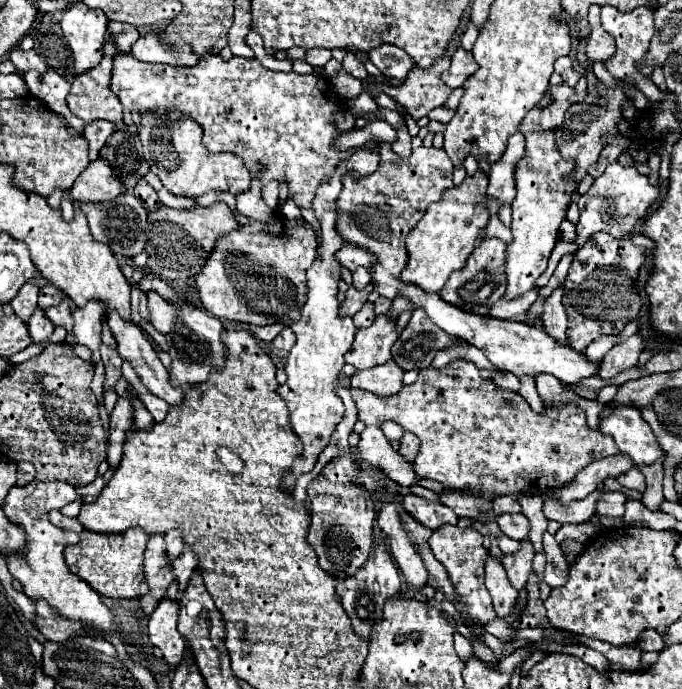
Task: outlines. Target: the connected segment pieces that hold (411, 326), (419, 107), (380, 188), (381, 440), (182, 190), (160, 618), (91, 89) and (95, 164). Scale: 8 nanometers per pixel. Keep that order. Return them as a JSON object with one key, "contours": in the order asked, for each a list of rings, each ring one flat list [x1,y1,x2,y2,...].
{"contours":[[[416,309,406,325,406,329,400,333,396,347,392,347,392,359,400,363,400,367,408,369,424,369,432,363,434,353,444,347,470,347,464,339,452,337,446,331,440,331,436,327,424,309]],[[442,55,435,59,434,65,428,69,414,67,412,73,404,79,402,85,394,87,380,79,374,79,376,87,372,87,370,95,376,95,378,91,388,93,392,99,396,99,414,119,420,119,428,115,434,107,440,107,446,103,448,95,452,93,450,87,444,87,440,81,440,73,451,64,451,59]],[[380,143,378,151,380,151,380,165,372,175,356,179,352,173,346,173,342,177,342,185,344,185,342,195,346,197,346,201,354,201,354,211,352,213,342,211,340,197,338,197,336,231,346,243,366,249,376,257,376,263,372,265,374,289,382,297,394,299,396,291,400,291,400,283,396,283,396,275,400,275,408,259,404,239,408,231,418,223,420,215,424,215,428,205,440,201,442,195,450,187,454,187,452,185,454,165,448,159,448,155,436,147,430,149,418,147,406,159,396,155,390,143]],[[366,427,360,433,358,455,366,463,382,469,390,479,404,487,414,487,422,481,416,475,414,465,408,463,396,449,392,449,390,441,384,437,380,427]],[[182,115,178,125,170,125,160,117,142,117,140,141,144,145,144,161,172,195,200,197,212,189,222,189,236,195,248,191,250,187,250,173,242,159,232,153,210,153,202,145,200,127,186,115]],[[164,597,148,621,150,643,164,653,170,669,176,669,182,661,182,651,186,649,186,639,176,629,178,623,178,603]],[[108,33,108,39,104,43,104,55,102,55,102,61,98,63,98,67,94,67,94,71,74,77,72,89,68,95,68,107,76,117,80,117,86,123,92,123,96,119,106,119,114,125,116,131,120,131,126,127,126,123,122,119,122,105,120,105,120,99,110,89,110,73,112,73,114,55,118,55,118,49,116,49,116,43,112,41,112,33]],[[104,159,92,161,74,181,74,185,68,191,70,201,110,201,118,197,124,191,120,187,120,181,112,175,112,169]]]}

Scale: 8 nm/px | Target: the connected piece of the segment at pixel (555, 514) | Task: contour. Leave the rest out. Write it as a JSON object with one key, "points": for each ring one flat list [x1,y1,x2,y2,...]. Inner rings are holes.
{"points":[[594,491,586,499,576,501,576,503,568,503,568,505,554,503,554,499,550,499,550,501,544,501,542,511,544,511,546,519,554,519,554,521,558,521,562,525,564,523,584,523,584,521,588,521,596,513,594,505,596,505,600,493,602,491]]}

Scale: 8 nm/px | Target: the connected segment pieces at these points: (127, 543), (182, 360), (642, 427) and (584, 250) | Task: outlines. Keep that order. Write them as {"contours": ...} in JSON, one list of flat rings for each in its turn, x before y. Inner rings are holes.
{"contours":[[[60,515,62,519,62,529,74,527,74,533,78,533,80,541,76,545,68,545,64,549,64,557,66,557,66,565,68,569,86,579,86,583,100,595,110,597,110,599,138,599,140,595,148,593,148,585,144,583,142,577,142,561,144,561,144,551,146,551,146,543,148,543,148,535,142,533,140,529,128,529,122,533,114,533,114,535,100,535,94,531,84,529,82,525,74,523,74,521,66,521,68,517]],[[148,293,148,309,150,309,150,323,164,331,168,345,170,345,170,357,172,357,172,369,170,369,170,383,172,387,178,385,192,385,192,383,204,383,212,371,220,371,226,363,228,349,222,343,224,325,220,319,212,317,208,311,200,311,198,307,186,305,176,309,168,301,164,301,156,293]],[[618,405,610,417,600,421,600,431,610,435,636,465,652,465,666,459,666,451,658,445,656,435,636,407]],[[608,233,592,235,576,253,564,283,564,309,568,315,568,341,576,351,584,351,602,335,618,335,642,307,636,279,644,265,644,249,626,239,614,239]]]}

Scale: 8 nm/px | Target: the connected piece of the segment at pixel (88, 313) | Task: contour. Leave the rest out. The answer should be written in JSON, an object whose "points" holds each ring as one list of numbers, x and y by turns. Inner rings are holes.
{"points":[[88,303,88,307,76,309,72,317,76,343,86,345,92,351,92,365,96,365,100,361,100,319,104,319,104,307,100,307,100,303]]}

